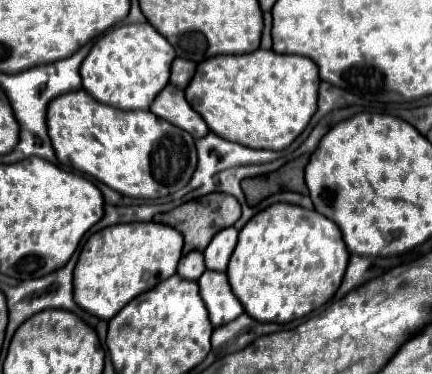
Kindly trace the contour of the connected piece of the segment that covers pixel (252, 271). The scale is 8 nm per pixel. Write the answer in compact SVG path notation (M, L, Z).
M272 204L240 230L226 274L248 316L258 322L284 324L310 314L334 296L348 258L342 232L332 220L302 206Z

